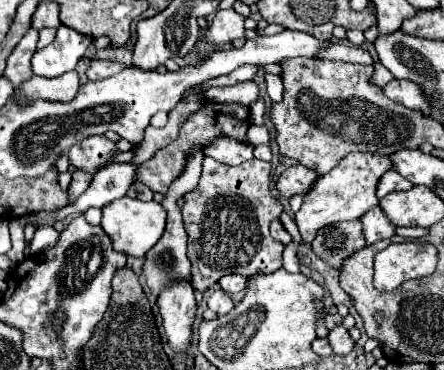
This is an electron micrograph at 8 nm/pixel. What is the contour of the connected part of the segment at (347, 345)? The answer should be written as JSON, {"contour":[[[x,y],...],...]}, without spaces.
{"contour":[[[339,324],[339,326],[335,326],[331,332],[329,332],[329,344],[331,344],[331,348],[333,348],[333,352],[335,354],[349,354],[351,350],[353,350],[353,346],[355,346],[355,342],[351,340],[351,336],[349,336],[349,332],[347,332],[347,328],[343,326],[343,324]]]}

